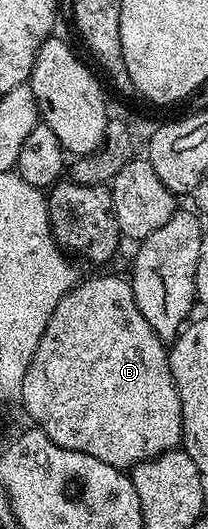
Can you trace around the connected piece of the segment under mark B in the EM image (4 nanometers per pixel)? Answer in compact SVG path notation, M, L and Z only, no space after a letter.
M93 277L90 281L78 280L77 286L55 307L51 319L47 323L47 331L39 339L39 347L35 347L35 359L31 359L31 367L27 367L27 375L23 379L23 387L19 398L20 404L25 404L25 409L29 412L29 417L36 428L41 429L59 447L70 449L76 453L86 453L92 457L103 459L116 469L128 470L140 461L146 461L152 457L158 457L160 453L168 453L170 449L175 449L181 443L181 400L177 394L177 388L173 382L173 376L169 370L169 354L166 342L161 336L143 319L139 307L133 298L133 287L128 280L121 277Z

